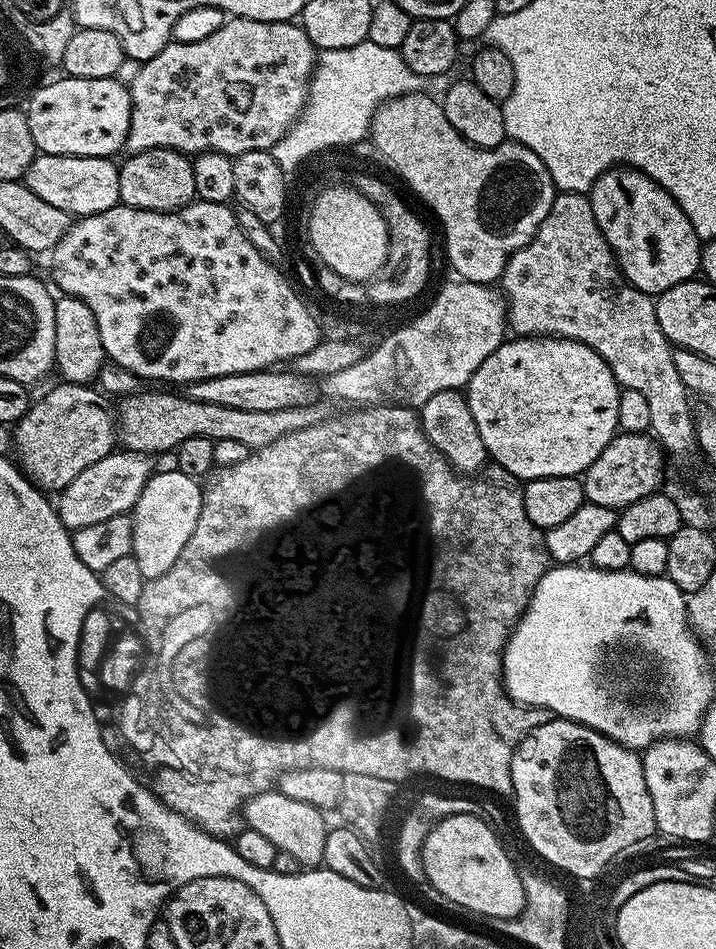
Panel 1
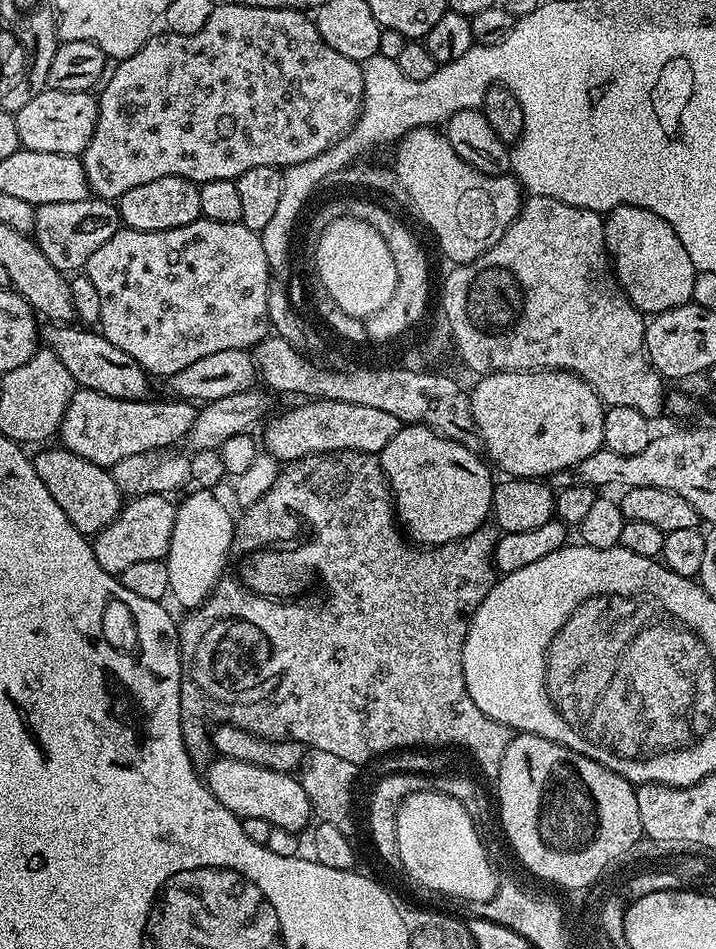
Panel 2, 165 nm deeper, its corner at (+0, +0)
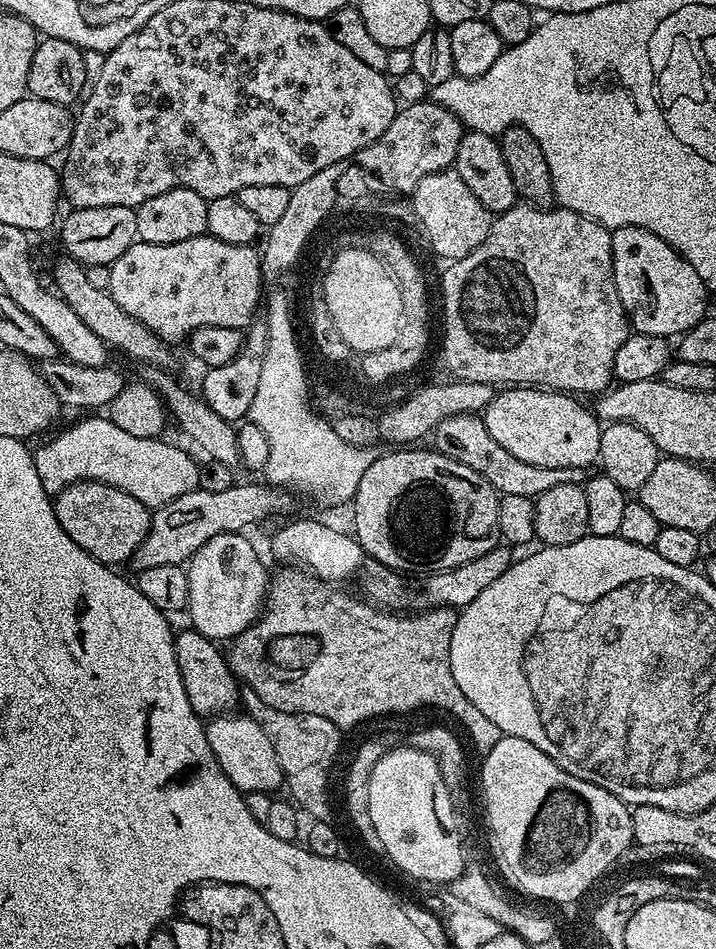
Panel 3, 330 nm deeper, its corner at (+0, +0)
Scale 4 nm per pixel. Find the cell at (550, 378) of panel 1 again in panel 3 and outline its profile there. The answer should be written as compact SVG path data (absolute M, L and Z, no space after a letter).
M508 386L497 391L492 401L484 407L486 430L504 449L510 450L522 462L534 462L534 466L582 466L595 465L600 458L601 421L595 411L579 404L575 395L533 388Z

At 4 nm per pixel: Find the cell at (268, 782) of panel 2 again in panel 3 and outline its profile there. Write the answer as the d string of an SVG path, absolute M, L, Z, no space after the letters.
M225 714L209 719L204 730L204 742L214 750L214 758L218 766L222 766L222 774L230 778L239 792L275 793L276 787L284 784L284 771L278 762L273 737L251 715L240 715Z

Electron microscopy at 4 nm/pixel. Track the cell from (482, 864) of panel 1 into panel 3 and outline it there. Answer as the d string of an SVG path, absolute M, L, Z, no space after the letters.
M399 746L387 753L370 774L369 810L370 819L385 846L384 856L392 859L406 875L416 880L429 880L432 884L448 884L463 874L465 845L456 825L446 782L442 782L442 774L438 774L438 766L434 766L430 754L411 746Z

